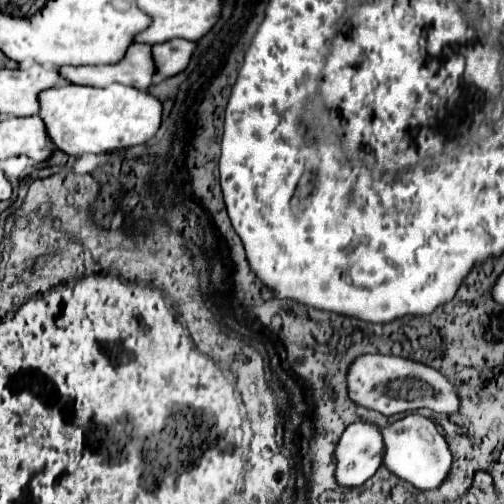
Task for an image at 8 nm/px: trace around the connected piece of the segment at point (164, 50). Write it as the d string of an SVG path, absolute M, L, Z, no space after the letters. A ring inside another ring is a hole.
M169 40L167 44L151 46L155 72L165 78L175 76L187 66L187 60L191 58L191 48L195 48L195 44L189 40Z

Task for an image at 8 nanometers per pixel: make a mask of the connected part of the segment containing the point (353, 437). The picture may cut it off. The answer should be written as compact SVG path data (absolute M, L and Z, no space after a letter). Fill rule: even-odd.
M375 424L347 426L335 446L335 482L343 488L361 486L381 466L379 456L383 456L383 442Z

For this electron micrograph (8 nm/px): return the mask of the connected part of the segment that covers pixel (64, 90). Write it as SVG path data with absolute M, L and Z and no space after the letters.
M109 84L105 88L93 86L55 86L39 94L39 116L45 124L47 138L57 150L75 154L105 154L115 148L147 144L161 124L161 102L149 92L141 92L123 84Z

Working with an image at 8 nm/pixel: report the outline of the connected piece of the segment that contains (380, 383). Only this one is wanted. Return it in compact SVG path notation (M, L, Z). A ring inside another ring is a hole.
M363 354L351 362L345 380L347 380L347 394L353 404L375 410L383 416L393 416L397 412L417 408L429 408L445 414L459 410L455 386L441 372L407 358Z

